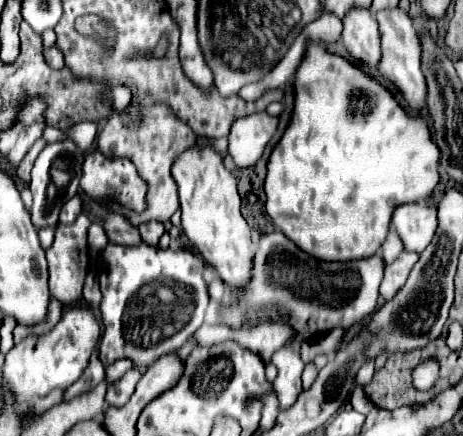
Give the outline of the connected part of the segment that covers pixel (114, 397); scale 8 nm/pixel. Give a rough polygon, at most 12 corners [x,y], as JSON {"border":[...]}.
{"border":[[131,368],[119,382],[107,388],[105,402],[123,406],[141,378]]}

